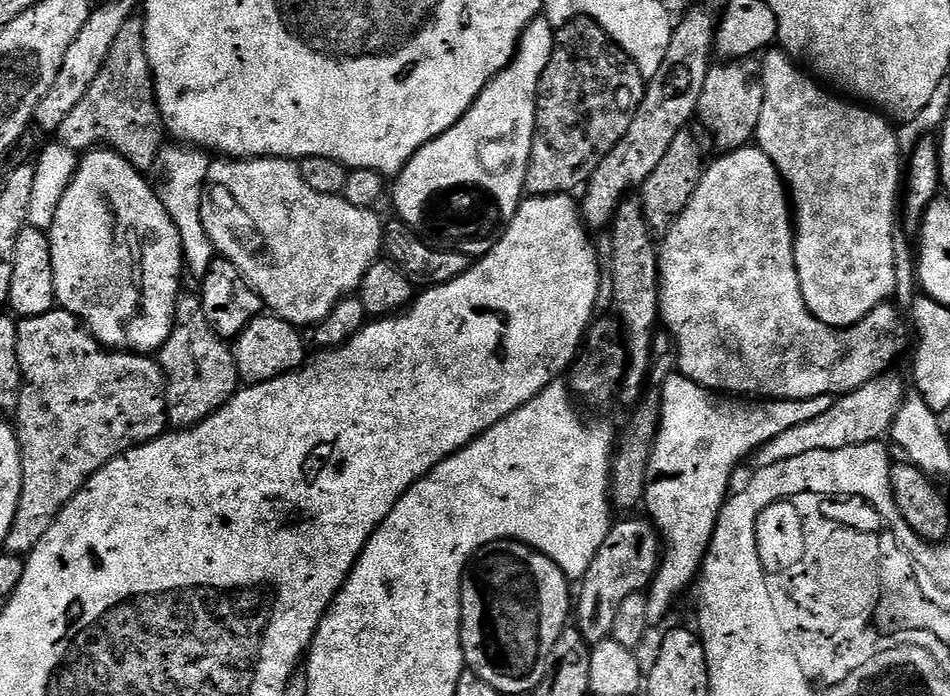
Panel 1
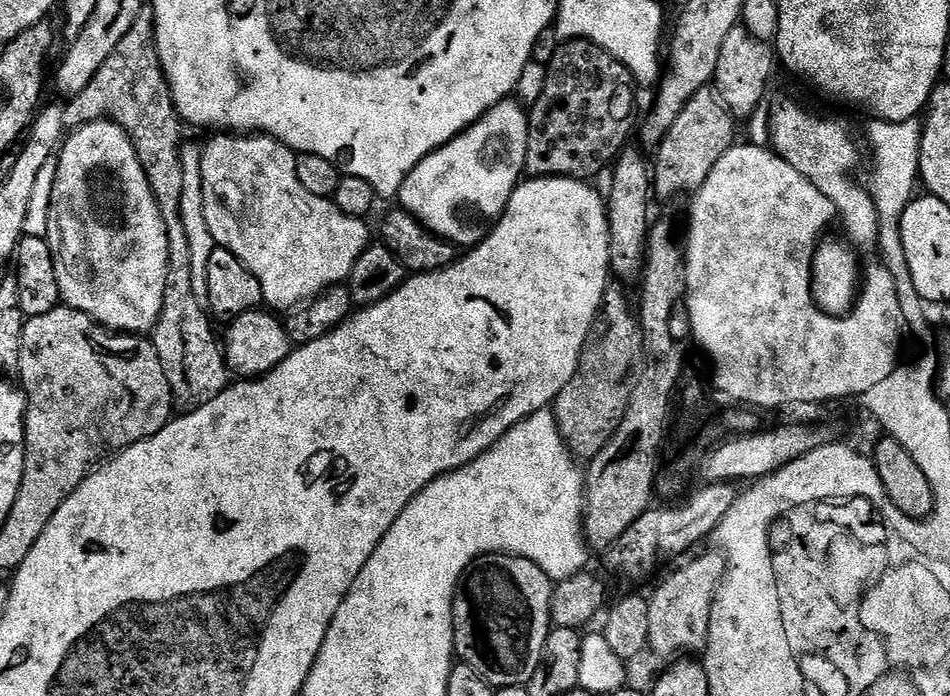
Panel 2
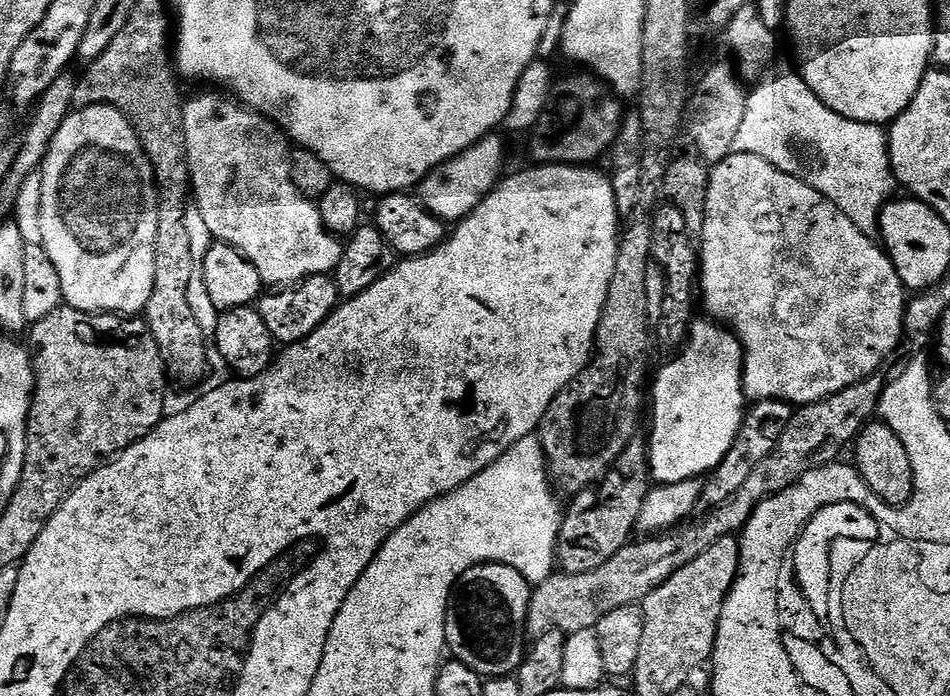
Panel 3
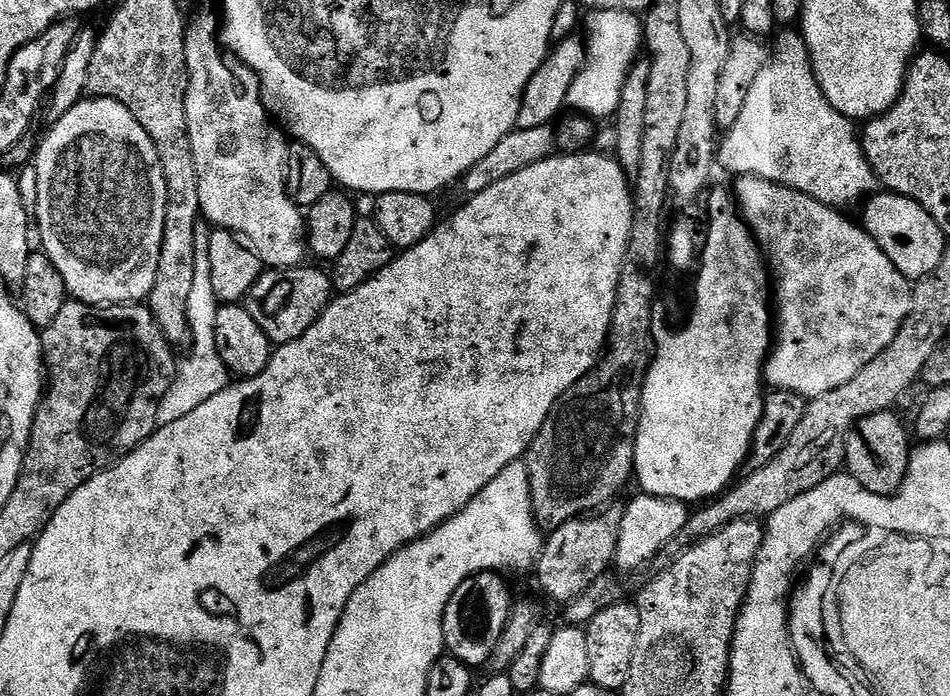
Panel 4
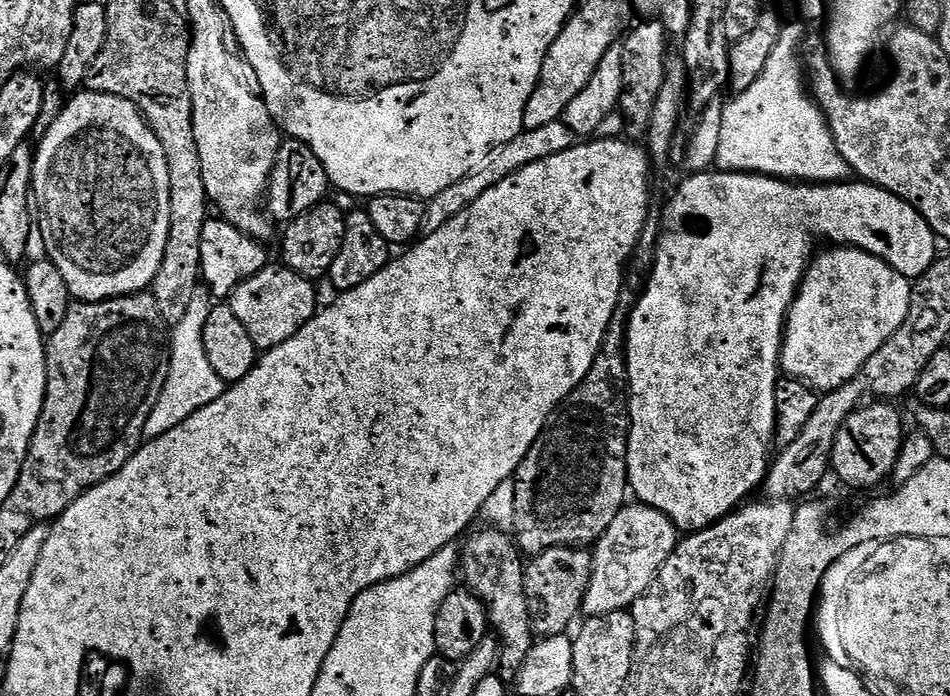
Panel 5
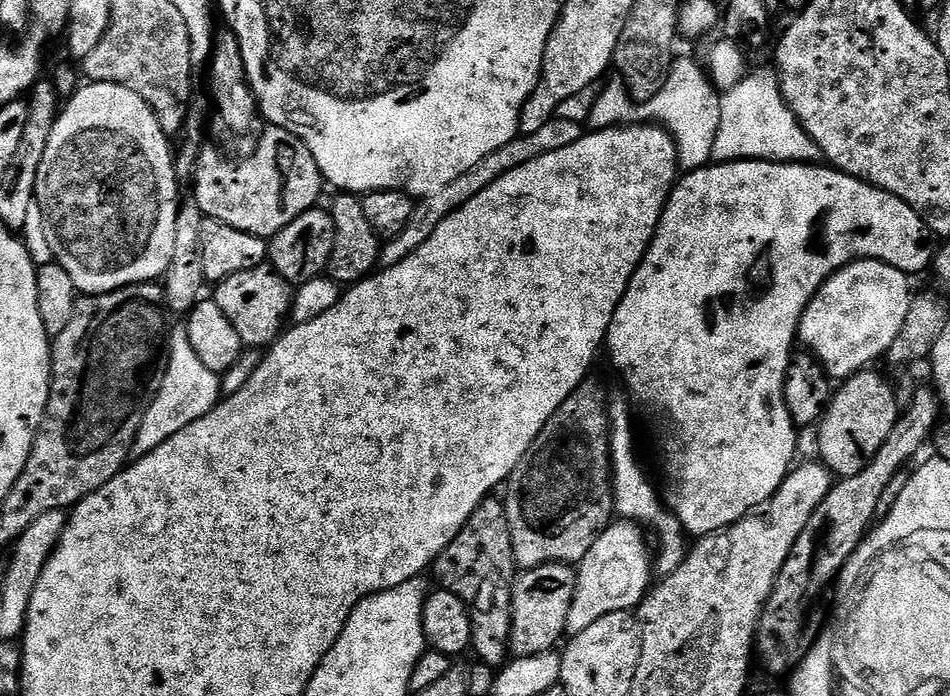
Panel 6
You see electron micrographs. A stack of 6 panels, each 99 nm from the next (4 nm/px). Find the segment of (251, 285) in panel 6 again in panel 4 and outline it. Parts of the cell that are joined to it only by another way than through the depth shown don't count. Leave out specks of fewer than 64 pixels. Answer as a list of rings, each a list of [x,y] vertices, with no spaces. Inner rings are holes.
[[[308,267],[266,270],[248,291],[246,307],[250,318],[258,322],[262,334],[266,334],[273,345],[289,344],[302,338],[302,334],[306,334],[306,330],[318,322],[334,299],[331,275],[325,269],[323,272],[320,268]]]

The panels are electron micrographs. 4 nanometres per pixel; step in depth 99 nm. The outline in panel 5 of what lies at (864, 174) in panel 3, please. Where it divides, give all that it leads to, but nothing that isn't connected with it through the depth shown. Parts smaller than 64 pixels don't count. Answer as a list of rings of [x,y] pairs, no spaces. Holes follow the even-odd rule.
[[[785,23],[772,52],[770,52],[770,56],[768,56],[766,66],[764,66],[760,76],[756,78],[756,82],[754,82],[754,84],[752,84],[748,90],[737,93],[733,97],[734,100],[731,103],[728,102],[724,104],[722,127],[720,128],[720,139],[718,140],[718,150],[715,161],[715,165],[721,171],[753,172],[756,175],[774,176],[776,179],[785,179],[803,183],[841,183],[851,175],[852,171],[849,164],[844,158],[842,158],[842,154],[837,148],[837,143],[834,142],[833,132],[829,128],[828,120],[825,118],[824,112],[821,111],[819,104],[816,103],[815,99],[810,95],[806,83],[804,60],[802,56],[800,58],[800,54],[798,52],[802,46],[805,34],[806,28],[802,23]]]

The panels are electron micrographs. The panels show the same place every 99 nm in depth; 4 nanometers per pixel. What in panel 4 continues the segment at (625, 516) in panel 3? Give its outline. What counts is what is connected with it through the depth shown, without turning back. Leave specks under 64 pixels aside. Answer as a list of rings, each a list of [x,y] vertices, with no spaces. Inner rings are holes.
[[[612,506],[599,514],[582,516],[578,520],[571,520],[562,526],[551,529],[550,535],[543,541],[539,561],[534,568],[534,574],[540,579],[541,590],[550,599],[557,600],[561,606],[571,604],[574,598],[581,596],[599,576],[605,575],[613,567],[618,546],[619,524],[622,522],[623,512],[623,507]]]

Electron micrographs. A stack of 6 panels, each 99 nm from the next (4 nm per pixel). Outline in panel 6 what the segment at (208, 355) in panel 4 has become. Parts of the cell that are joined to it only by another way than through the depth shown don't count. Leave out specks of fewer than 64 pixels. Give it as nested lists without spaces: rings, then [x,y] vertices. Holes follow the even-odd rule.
[[[187,327],[171,329],[166,345],[166,367],[160,377],[160,388],[152,399],[152,405],[142,418],[142,426],[138,426],[136,440],[132,444],[132,456],[139,458],[158,450],[166,438],[174,438],[178,430],[186,430],[190,422],[198,422],[222,399],[222,380],[214,370],[206,370],[205,364],[194,354],[194,346],[190,346]]]

